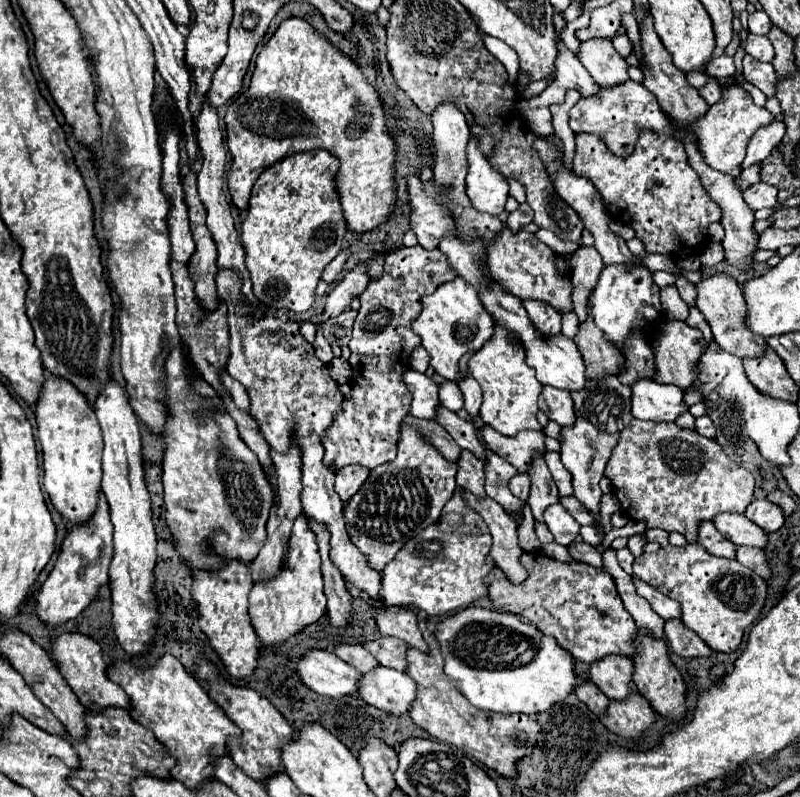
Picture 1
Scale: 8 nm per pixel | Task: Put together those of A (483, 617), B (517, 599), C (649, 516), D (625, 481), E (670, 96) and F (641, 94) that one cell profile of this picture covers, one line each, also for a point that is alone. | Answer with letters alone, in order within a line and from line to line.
A
B
C D
E
F

